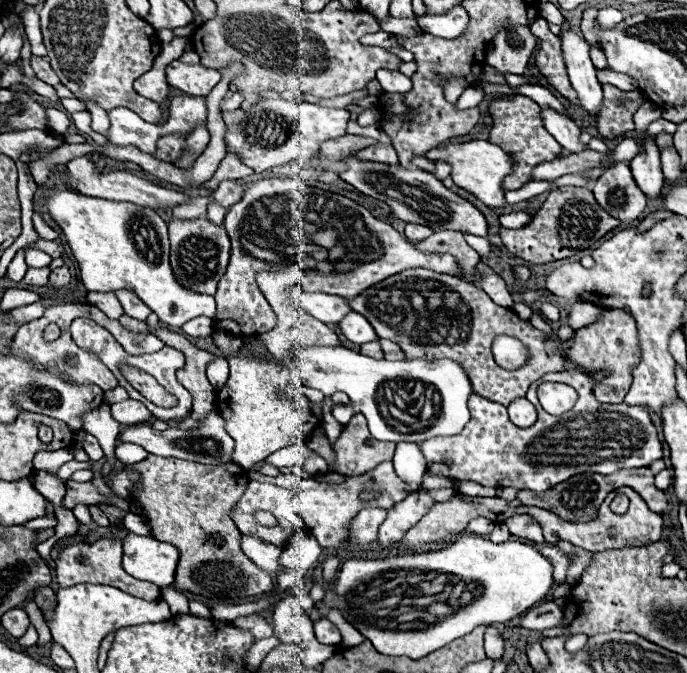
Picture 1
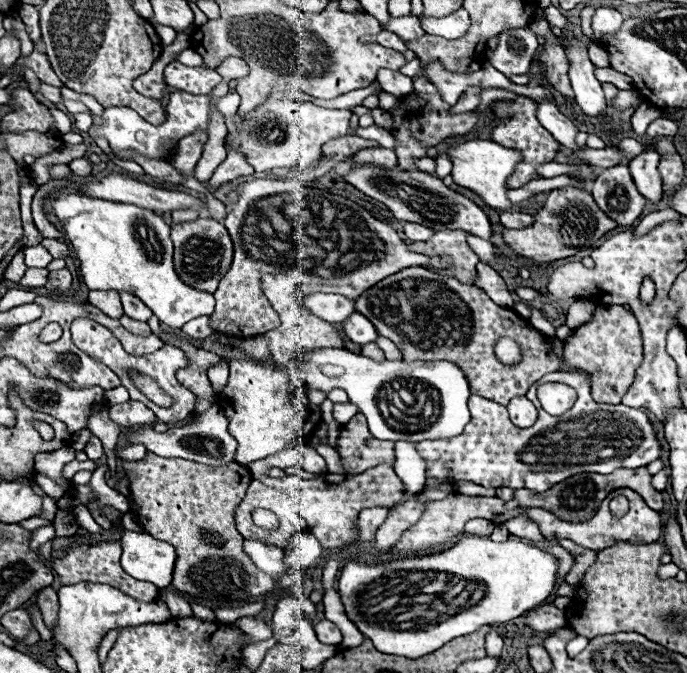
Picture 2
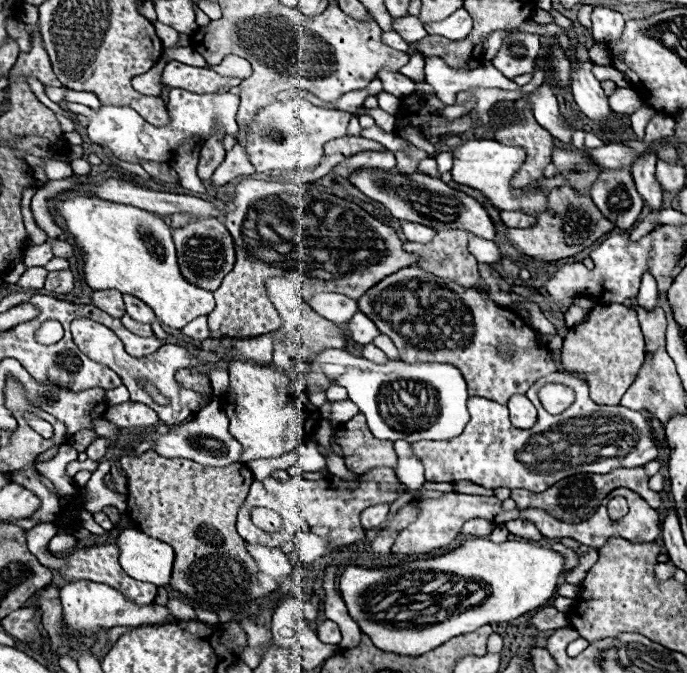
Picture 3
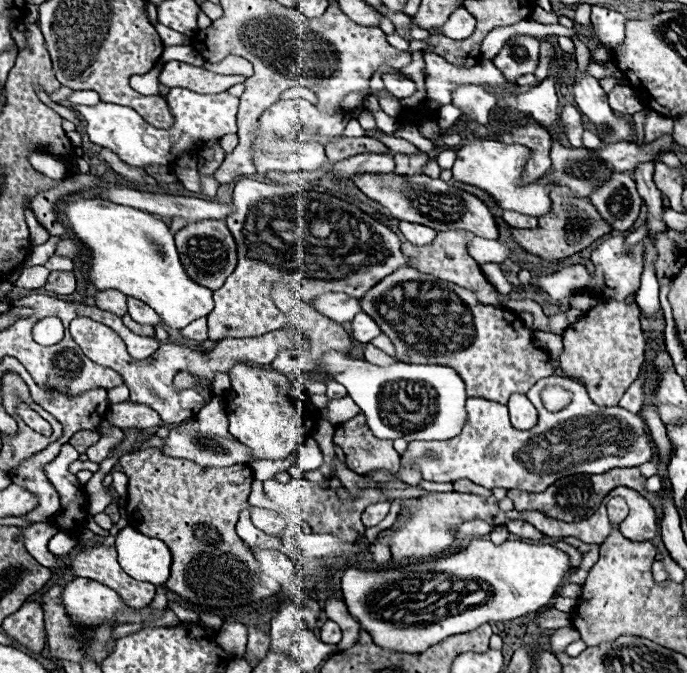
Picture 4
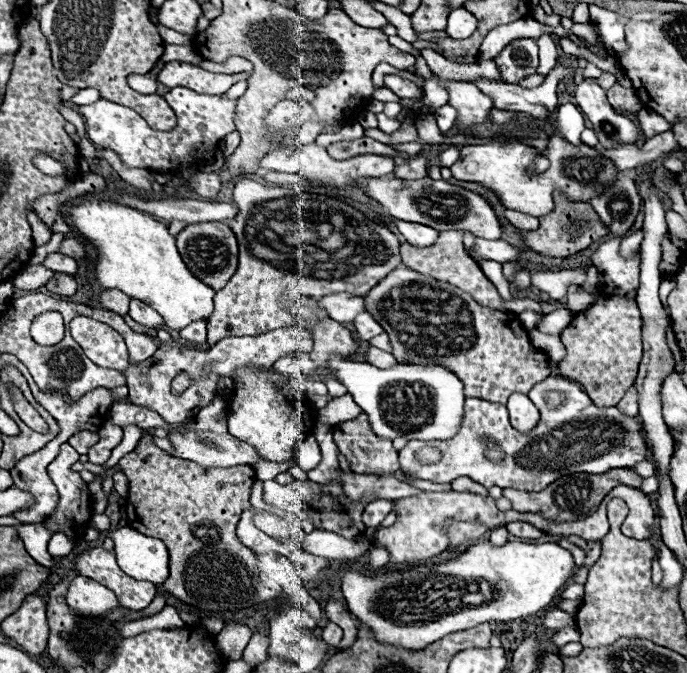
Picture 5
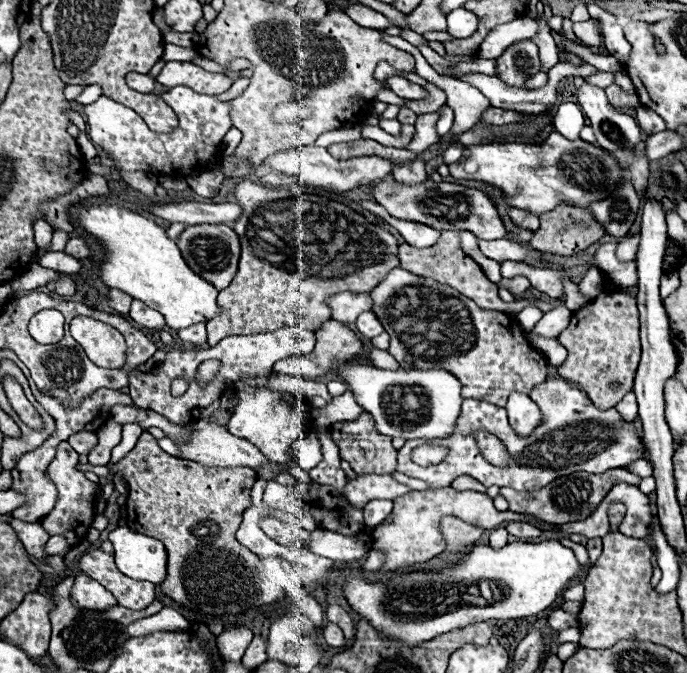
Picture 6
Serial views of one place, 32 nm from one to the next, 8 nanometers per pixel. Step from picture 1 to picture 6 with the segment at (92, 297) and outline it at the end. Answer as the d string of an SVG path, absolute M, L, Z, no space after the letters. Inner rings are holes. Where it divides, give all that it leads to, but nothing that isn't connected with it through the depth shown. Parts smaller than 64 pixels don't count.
M108 290L108 294L106 294L106 302L108 302L108 306L110 308L114 308L118 314L128 314L128 310L130 310L130 302L132 302L132 298L128 296L128 294L122 294L120 290Z

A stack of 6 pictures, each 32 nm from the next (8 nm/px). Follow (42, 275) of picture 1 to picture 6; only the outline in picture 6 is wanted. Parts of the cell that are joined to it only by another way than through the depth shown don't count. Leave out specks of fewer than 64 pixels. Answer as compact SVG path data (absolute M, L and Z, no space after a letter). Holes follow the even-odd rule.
M32 263L24 274L12 280L12 290L36 290L38 286L44 286L56 278L58 274L54 270L44 268L39 263Z

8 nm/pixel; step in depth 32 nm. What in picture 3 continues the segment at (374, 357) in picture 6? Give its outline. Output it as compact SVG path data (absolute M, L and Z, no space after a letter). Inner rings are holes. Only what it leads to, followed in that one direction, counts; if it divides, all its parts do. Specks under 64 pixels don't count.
M366 344L364 350L362 350L362 356L368 358L368 360L374 360L376 364L384 364L384 362L388 362L386 354L384 354L380 348L376 348L374 344Z

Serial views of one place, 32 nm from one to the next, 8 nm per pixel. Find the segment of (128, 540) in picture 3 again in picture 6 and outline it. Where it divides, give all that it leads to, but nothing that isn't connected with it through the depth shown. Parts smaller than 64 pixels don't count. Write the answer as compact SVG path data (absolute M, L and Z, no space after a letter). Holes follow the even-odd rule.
M126 526L112 530L108 538L114 544L114 560L122 574L152 584L160 584L166 578L168 556L160 540L132 532Z

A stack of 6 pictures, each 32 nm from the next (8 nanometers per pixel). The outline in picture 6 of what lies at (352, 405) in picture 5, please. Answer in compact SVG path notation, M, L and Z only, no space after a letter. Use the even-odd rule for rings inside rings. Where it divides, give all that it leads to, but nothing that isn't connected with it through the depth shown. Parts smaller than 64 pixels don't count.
M344 392L342 396L332 398L332 402L328 402L328 404L326 404L324 408L320 408L320 410L308 408L308 406L304 406L304 408L310 410L310 418L312 418L318 426L332 426L332 424L336 424L336 422L340 422L340 420L356 420L356 416L360 416L360 414L364 412L364 408L360 408L360 406L356 404L352 392Z

